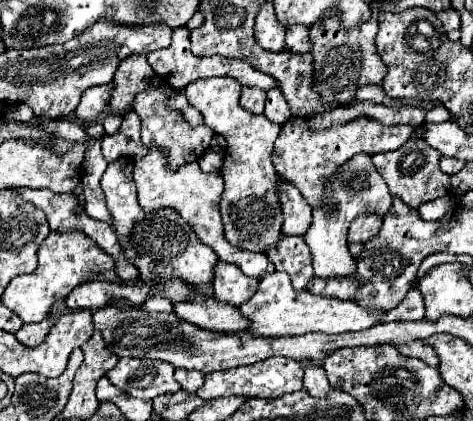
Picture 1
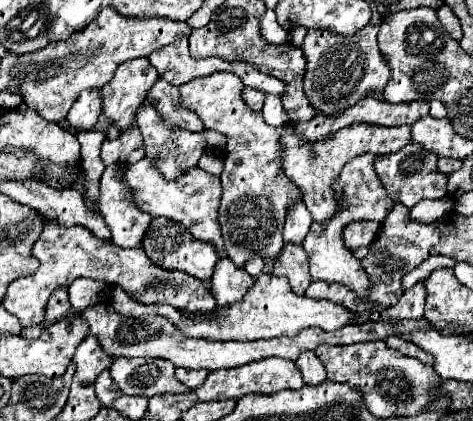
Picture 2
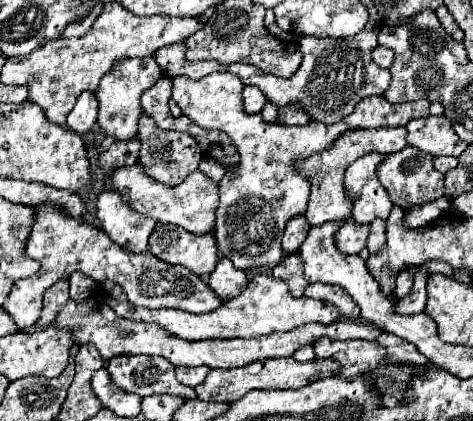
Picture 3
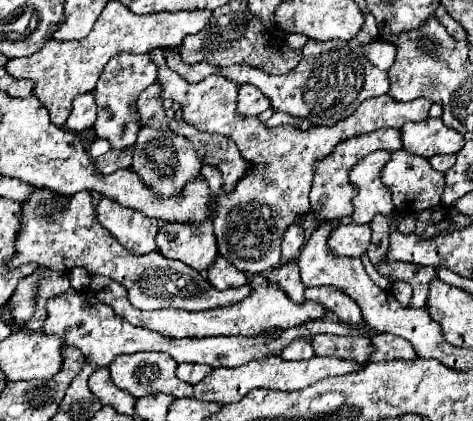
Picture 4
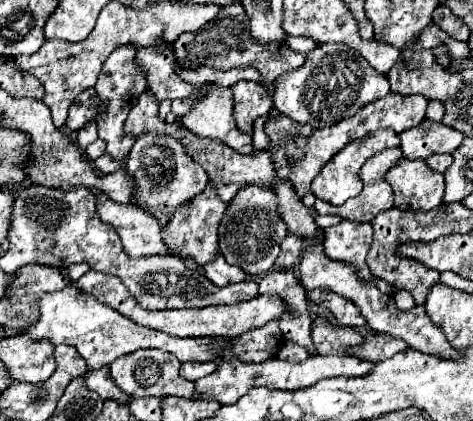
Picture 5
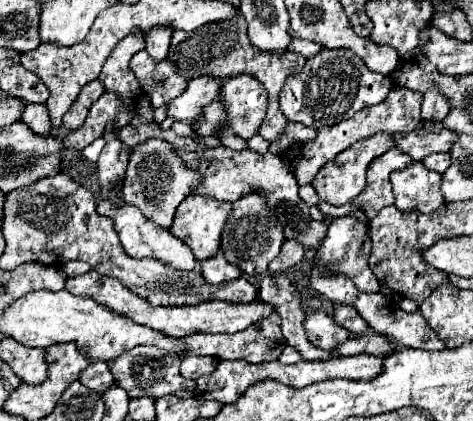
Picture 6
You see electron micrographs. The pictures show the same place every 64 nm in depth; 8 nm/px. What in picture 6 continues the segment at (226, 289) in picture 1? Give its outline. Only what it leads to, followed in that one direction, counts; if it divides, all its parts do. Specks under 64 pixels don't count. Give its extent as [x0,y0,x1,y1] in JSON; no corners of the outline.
[202,252,242,284]

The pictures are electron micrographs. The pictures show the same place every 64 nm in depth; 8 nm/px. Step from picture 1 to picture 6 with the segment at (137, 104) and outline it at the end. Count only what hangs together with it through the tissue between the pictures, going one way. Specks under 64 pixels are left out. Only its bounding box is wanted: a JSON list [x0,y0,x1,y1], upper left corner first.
[124,138,204,228]

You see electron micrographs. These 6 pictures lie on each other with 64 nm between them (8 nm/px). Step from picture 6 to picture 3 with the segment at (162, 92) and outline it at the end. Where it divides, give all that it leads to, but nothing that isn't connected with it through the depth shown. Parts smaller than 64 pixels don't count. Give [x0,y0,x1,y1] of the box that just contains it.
[172,72,430,270]

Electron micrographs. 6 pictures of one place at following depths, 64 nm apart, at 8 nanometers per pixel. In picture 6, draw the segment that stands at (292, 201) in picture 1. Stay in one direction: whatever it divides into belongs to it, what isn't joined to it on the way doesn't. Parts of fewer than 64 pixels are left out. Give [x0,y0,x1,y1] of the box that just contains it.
[268,240,304,272]

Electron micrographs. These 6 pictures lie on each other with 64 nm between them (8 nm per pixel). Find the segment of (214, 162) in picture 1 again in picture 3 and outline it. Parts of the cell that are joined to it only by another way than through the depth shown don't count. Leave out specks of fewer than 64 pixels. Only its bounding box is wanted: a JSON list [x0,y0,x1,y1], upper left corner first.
[199,157,226,184]

